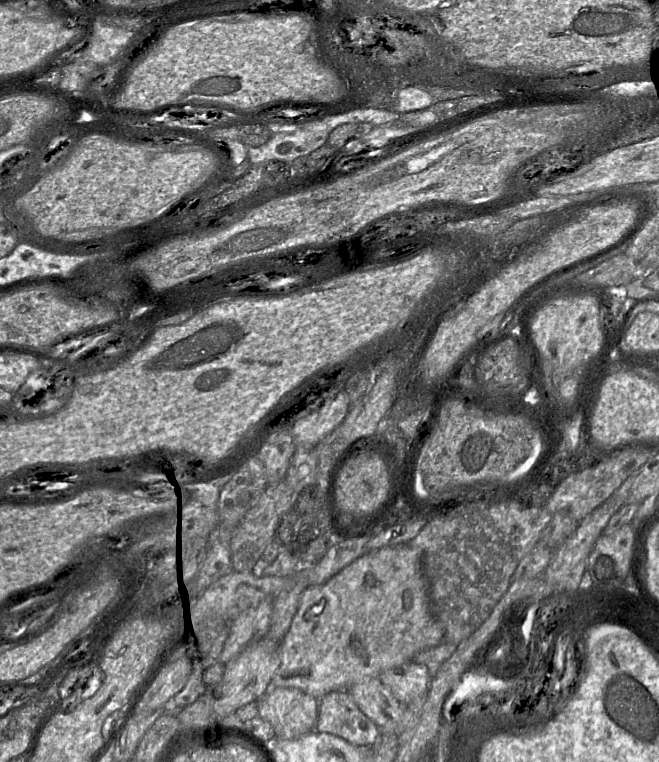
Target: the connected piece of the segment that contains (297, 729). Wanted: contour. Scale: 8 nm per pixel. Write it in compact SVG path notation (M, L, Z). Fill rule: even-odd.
M271 686L258 699L257 707L259 715L274 727L278 738L292 740L315 731L319 702L299 689Z

